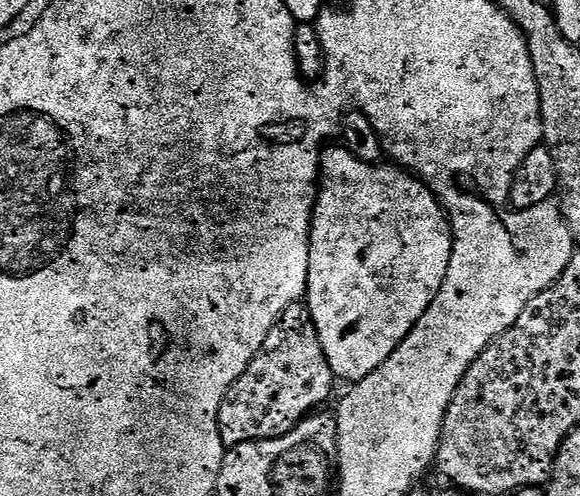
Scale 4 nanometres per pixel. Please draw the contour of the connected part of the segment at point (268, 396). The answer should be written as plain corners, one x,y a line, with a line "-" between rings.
298,308
283,310
271,322
252,360
218,405
214,414
214,439
226,452
236,446
269,439
273,430
281,431
295,415
317,403
314,401
322,390
322,382
322,364
314,350
305,313

